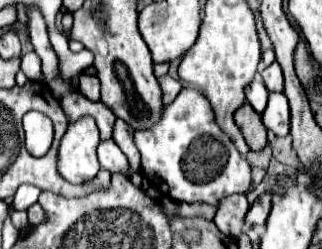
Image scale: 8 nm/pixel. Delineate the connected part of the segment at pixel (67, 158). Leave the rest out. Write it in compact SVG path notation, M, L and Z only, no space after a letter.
M81 117L67 127L59 147L59 173L71 183L85 183L99 173L99 129L93 117Z

